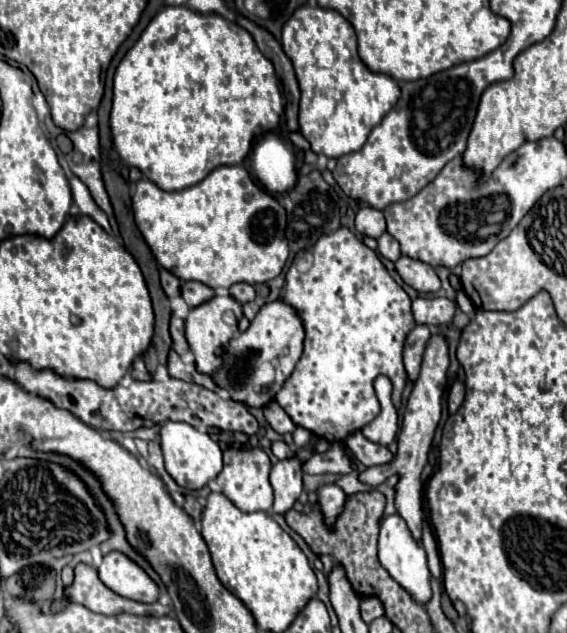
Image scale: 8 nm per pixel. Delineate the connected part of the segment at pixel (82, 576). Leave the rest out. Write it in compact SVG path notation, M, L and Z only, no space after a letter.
M79 563L75 567L75 577L73 577L73 583L71 585L65 585L63 587L63 593L67 597L69 603L81 603L85 605L87 609L95 611L95 613L101 613L101 615L119 615L121 611L123 613L133 613L133 615L151 615L151 617L163 617L169 613L169 607L161 605L161 603L139 603L139 601L133 601L133 599L125 599L117 593L113 593L109 587L105 587L105 583L99 579L99 573L95 567L91 565L85 565L85 563Z

